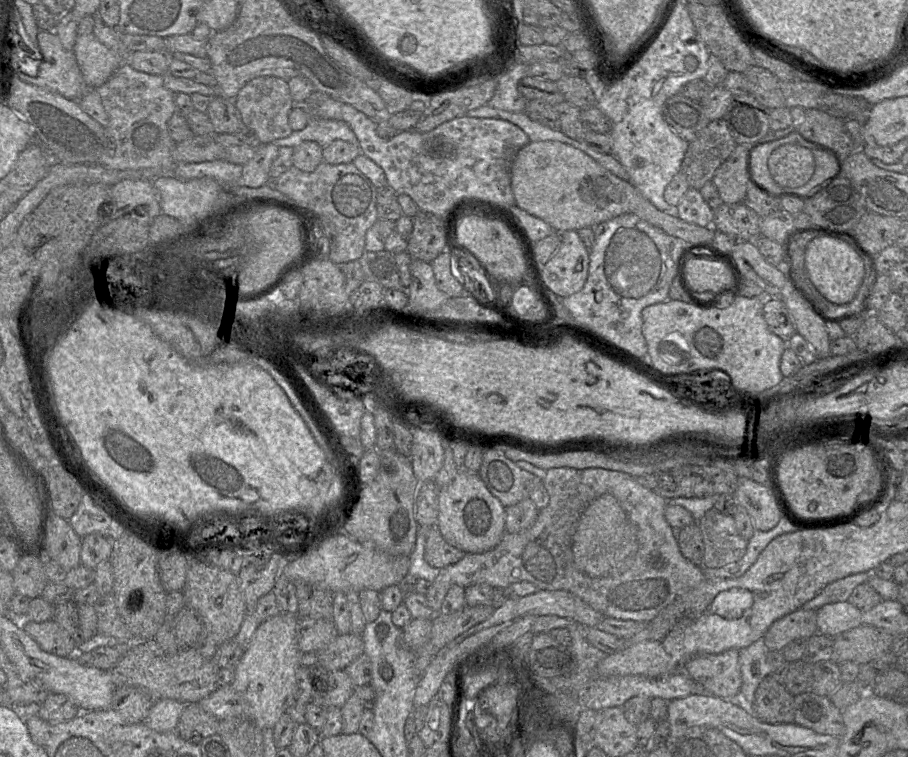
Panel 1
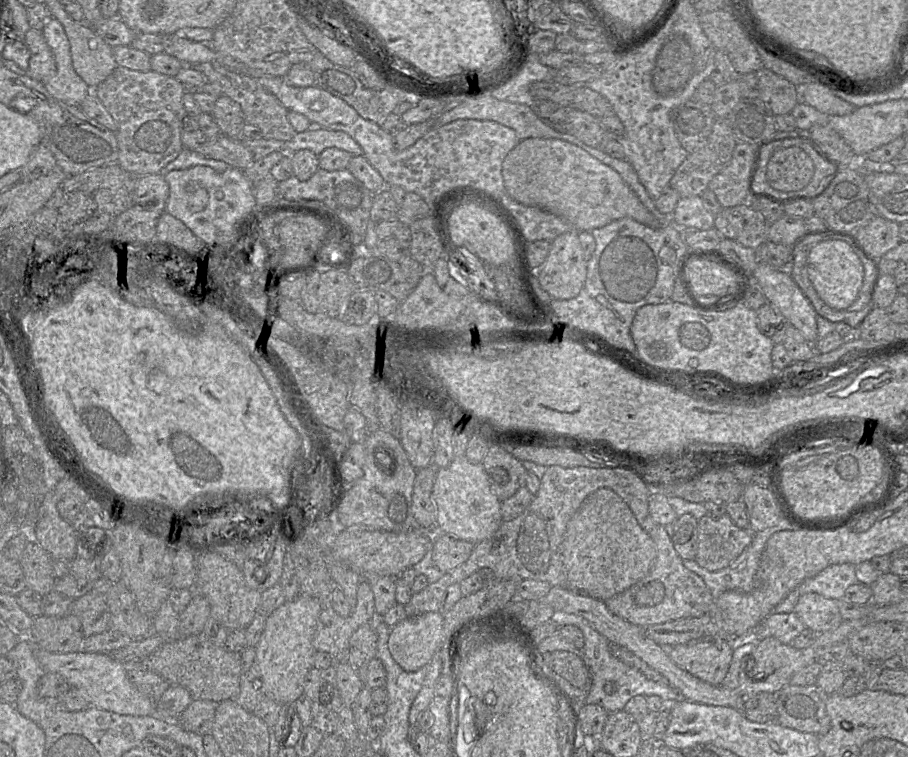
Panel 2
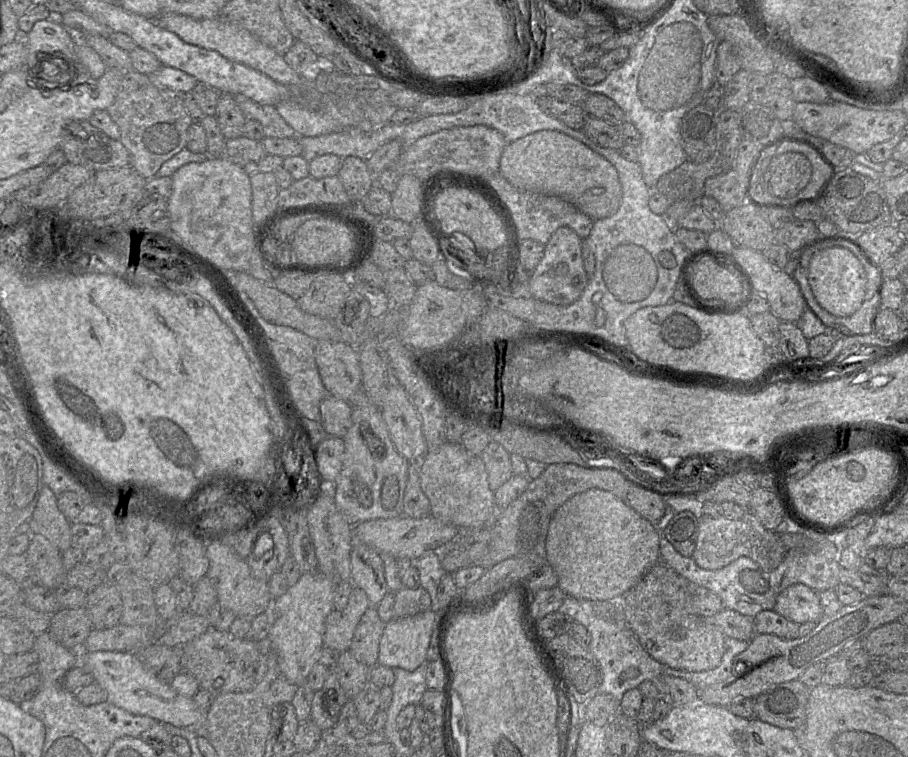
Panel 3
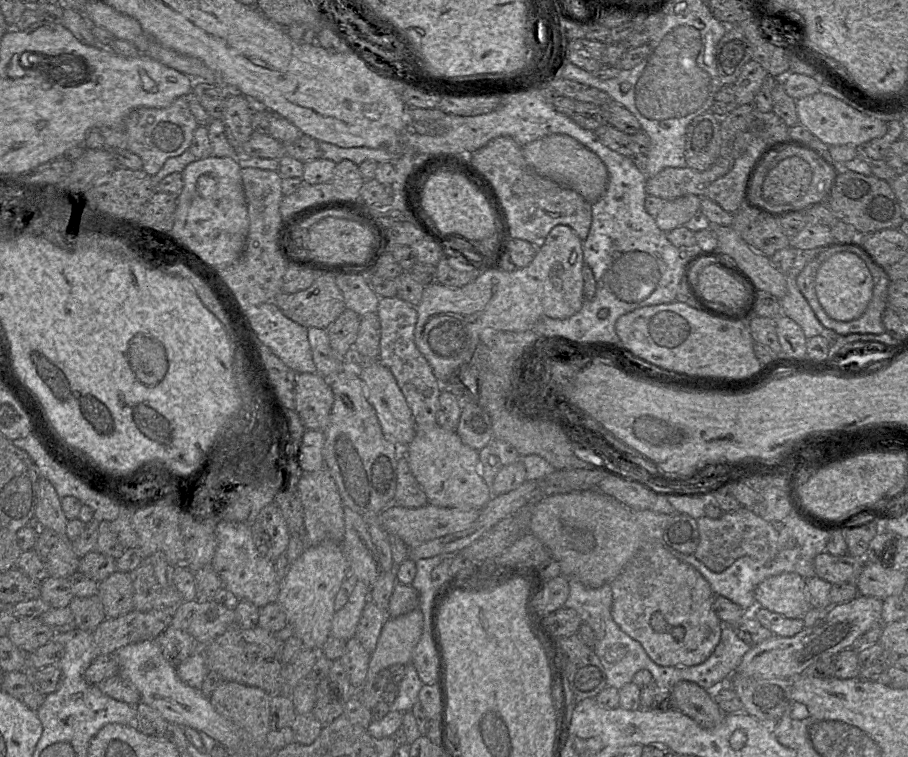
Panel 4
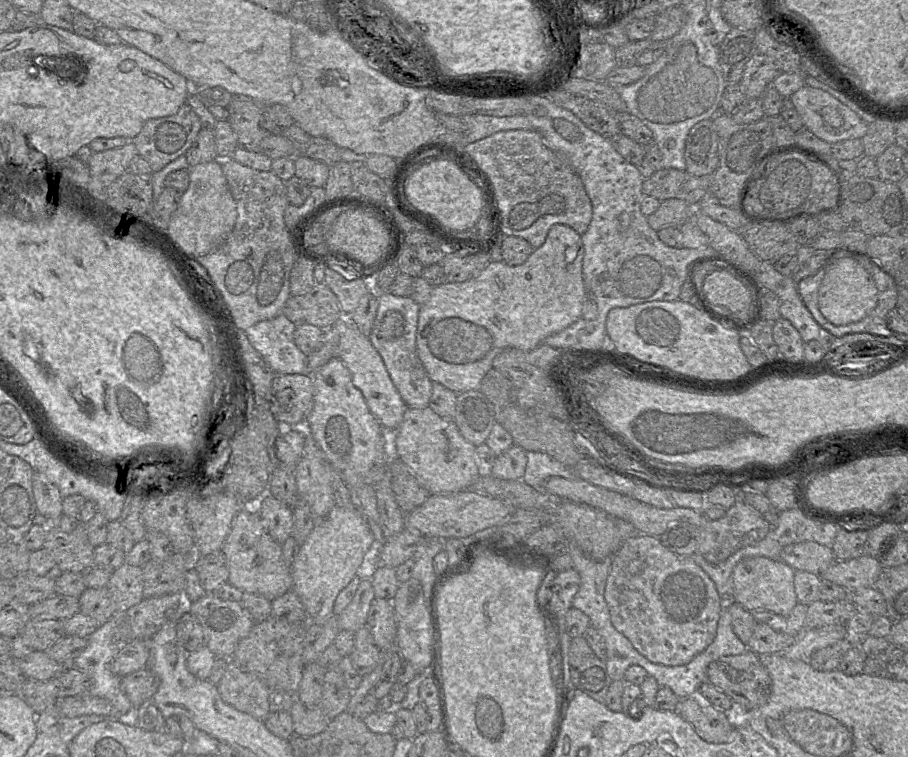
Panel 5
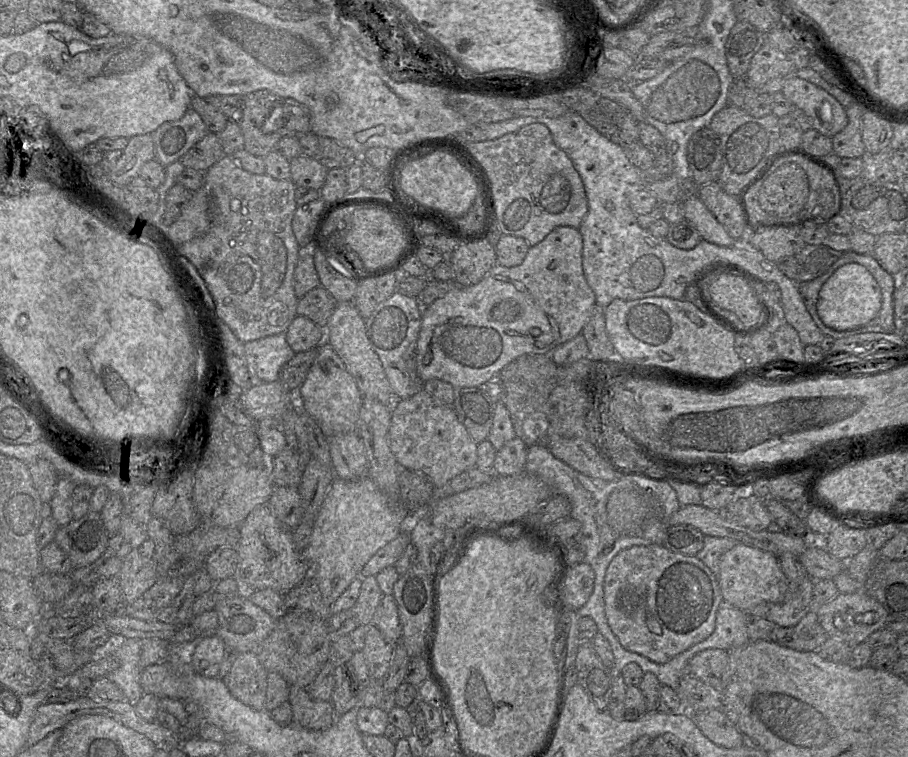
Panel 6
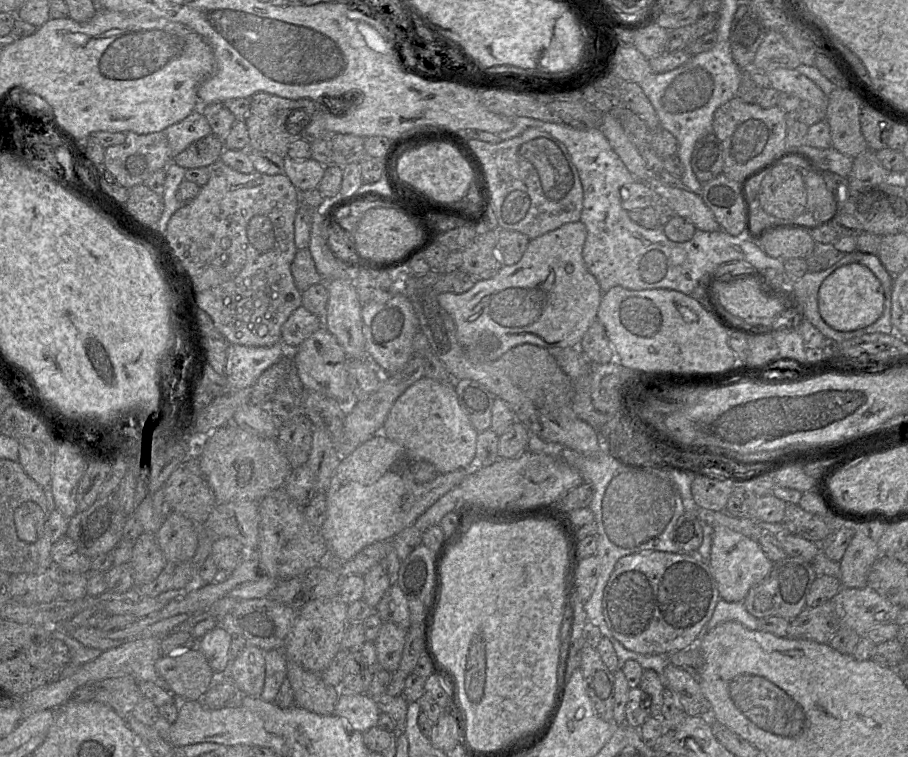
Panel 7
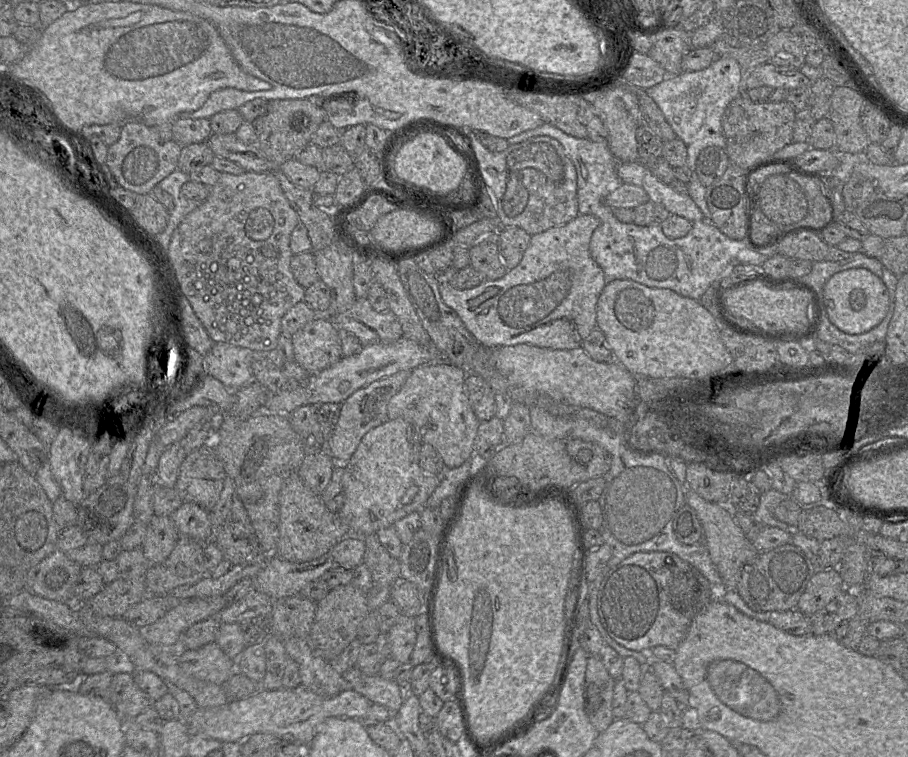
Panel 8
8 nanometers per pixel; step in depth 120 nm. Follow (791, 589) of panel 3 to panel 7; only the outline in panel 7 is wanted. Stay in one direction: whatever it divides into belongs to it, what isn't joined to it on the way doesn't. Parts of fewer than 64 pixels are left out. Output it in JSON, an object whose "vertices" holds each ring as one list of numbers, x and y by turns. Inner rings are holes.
{"vertices":[[714,526,709,566,717,582,720,598,728,602,743,602,749,590,768,576,773,562,756,539,725,526]]}

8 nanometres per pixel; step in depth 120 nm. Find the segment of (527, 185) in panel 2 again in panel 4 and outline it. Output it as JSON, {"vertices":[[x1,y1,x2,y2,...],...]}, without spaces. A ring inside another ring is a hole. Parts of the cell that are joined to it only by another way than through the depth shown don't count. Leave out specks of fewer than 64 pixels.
{"vertices":[[552,134,522,146,527,164,539,175,579,193,588,203,595,203,605,192,608,173,605,164,591,150,574,138,564,134]]}

